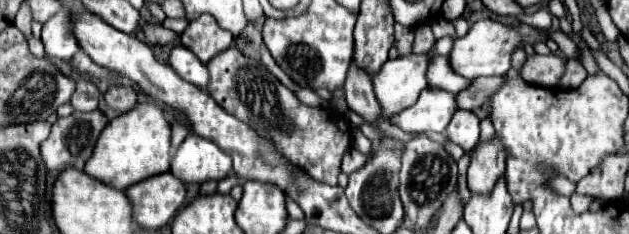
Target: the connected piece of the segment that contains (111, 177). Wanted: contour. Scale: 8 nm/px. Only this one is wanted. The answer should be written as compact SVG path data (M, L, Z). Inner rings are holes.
M145 101L135 109L115 117L101 133L93 155L85 165L85 173L125 191L127 187L159 173L167 173L171 167L171 125L163 115L163 109Z

